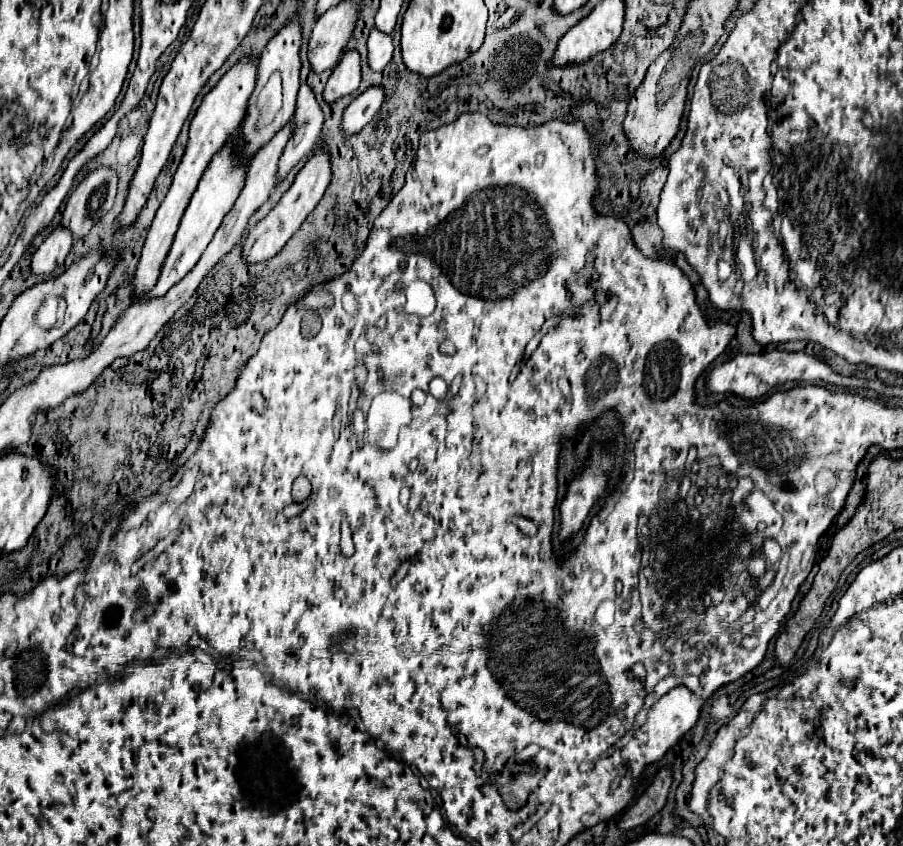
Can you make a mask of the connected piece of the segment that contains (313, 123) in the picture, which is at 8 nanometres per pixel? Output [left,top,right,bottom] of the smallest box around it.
[277,84,323,182]

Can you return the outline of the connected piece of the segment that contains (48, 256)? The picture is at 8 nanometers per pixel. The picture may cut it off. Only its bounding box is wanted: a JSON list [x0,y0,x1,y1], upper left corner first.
[31,226,73,274]

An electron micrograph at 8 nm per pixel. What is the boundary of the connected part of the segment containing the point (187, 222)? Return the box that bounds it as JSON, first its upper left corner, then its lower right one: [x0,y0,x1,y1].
[149,146,245,298]

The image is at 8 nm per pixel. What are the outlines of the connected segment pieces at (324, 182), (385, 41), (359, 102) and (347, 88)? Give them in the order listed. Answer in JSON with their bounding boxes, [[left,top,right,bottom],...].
[[241,150,331,264],[367,28,393,72],[341,88,385,134],[323,50,361,104]]

